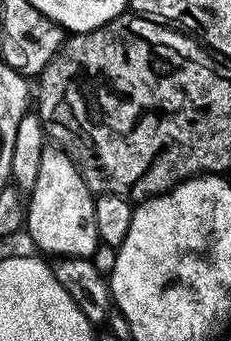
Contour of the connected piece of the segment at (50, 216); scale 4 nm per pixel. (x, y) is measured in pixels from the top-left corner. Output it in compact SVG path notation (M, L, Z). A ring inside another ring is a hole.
M56 146L46 147L39 166L39 178L35 178L33 191L27 196L25 228L38 248L34 249L49 258L92 257L99 243L95 230L94 199L94 193L89 191L89 185L81 177L73 159Z

